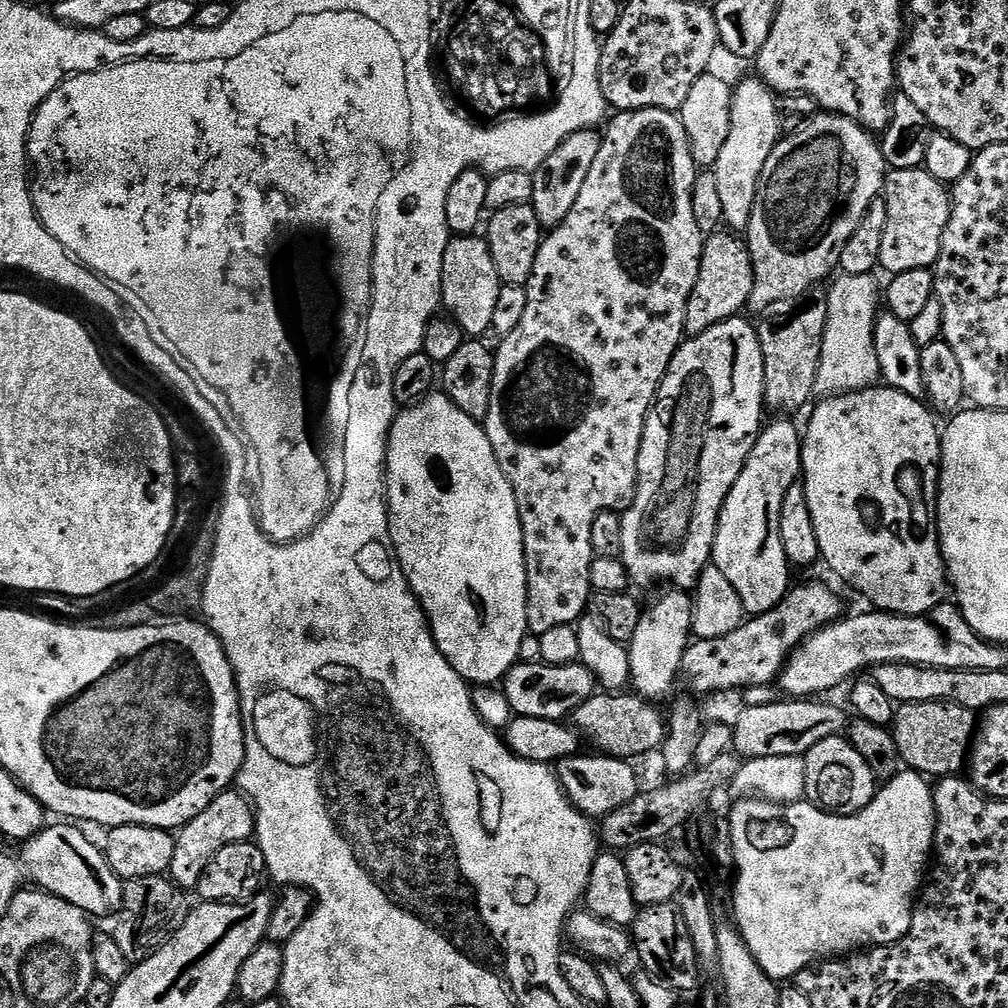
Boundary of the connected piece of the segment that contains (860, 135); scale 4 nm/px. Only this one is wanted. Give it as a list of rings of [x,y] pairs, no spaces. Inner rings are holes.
[[[821,111],[777,140],[770,158],[766,158],[766,166],[762,166],[754,210],[746,229],[756,279],[751,303],[761,304],[768,310],[799,300],[809,295],[815,284],[827,281],[839,269],[842,250],[863,222],[866,210],[883,193],[885,179],[884,156],[873,133],[834,112]]]

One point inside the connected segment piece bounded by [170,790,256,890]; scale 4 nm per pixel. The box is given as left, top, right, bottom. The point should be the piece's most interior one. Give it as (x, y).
(230, 819)

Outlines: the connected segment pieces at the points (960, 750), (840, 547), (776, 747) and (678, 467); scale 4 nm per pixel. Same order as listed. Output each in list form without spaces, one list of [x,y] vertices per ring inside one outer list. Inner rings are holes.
[[[949,700],[910,702],[895,709],[895,719],[890,727],[905,769],[919,772],[925,778],[943,778],[965,771],[978,727],[978,716],[973,709]]]
[[[873,386],[871,388],[864,388],[861,392],[841,392],[824,398],[824,401],[813,410],[812,417],[808,420],[808,429],[805,427],[802,432],[802,439],[804,441],[802,448],[802,483],[804,492],[807,494],[807,501],[810,502],[810,518],[814,518],[814,530],[818,533],[818,546],[820,547],[823,563],[826,562],[832,567],[832,572],[838,579],[845,580],[854,591],[861,592],[872,603],[869,605],[875,606],[882,612],[896,612],[899,616],[921,616],[930,610],[934,610],[939,604],[945,603],[946,600],[946,596],[944,596],[944,588],[946,592],[946,569],[944,567],[944,556],[940,553],[940,526],[936,522],[936,502],[940,491],[940,438],[942,428],[939,423],[936,425],[935,418],[937,419],[933,409],[923,399],[910,394],[902,394],[902,390],[894,390],[887,386]]]
[[[780,698],[777,704],[756,704],[732,724],[732,748],[744,760],[799,756],[831,736],[847,729],[850,716],[836,704],[823,704],[820,698]]]
[[[743,315],[733,316],[702,334],[685,339],[660,384],[642,434],[636,497],[632,507],[623,509],[620,518],[622,550],[618,558],[626,566],[633,585],[668,584],[664,586],[692,590],[712,560],[720,511],[734,482],[738,482],[738,474],[742,474],[742,466],[746,466],[746,458],[750,458],[750,450],[754,450],[765,423],[766,366],[760,333],[755,323],[744,319]]]

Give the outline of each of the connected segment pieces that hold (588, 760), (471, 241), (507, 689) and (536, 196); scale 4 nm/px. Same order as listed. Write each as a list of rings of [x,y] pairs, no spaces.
[[[577,754],[570,758],[557,760],[554,771],[560,789],[568,795],[568,800],[578,811],[589,818],[603,818],[626,806],[639,792],[642,791],[640,776],[636,773],[636,764],[617,760],[615,756],[607,754],[592,754],[596,756],[584,756]]]
[[[479,235],[456,236],[449,239],[442,262],[442,286],[440,295],[447,315],[463,329],[465,337],[480,338],[492,328],[496,320],[496,307],[500,304],[502,281],[487,239]]]
[[[517,662],[504,675],[503,688],[504,696],[508,699],[508,704],[513,708],[516,716],[563,721],[571,717],[576,708],[582,706],[582,702],[596,695],[598,681],[591,670],[585,668],[580,662],[566,666],[554,666],[543,662]]]
[[[585,130],[574,133],[570,138],[566,138],[542,162],[542,166],[536,169],[532,178],[532,208],[538,214],[538,222],[541,229],[551,230],[574,210],[574,202],[578,202],[578,194],[582,194],[582,182],[586,182],[586,174],[590,174],[590,166],[594,166],[594,158],[598,158],[598,150],[602,136],[599,131]]]

